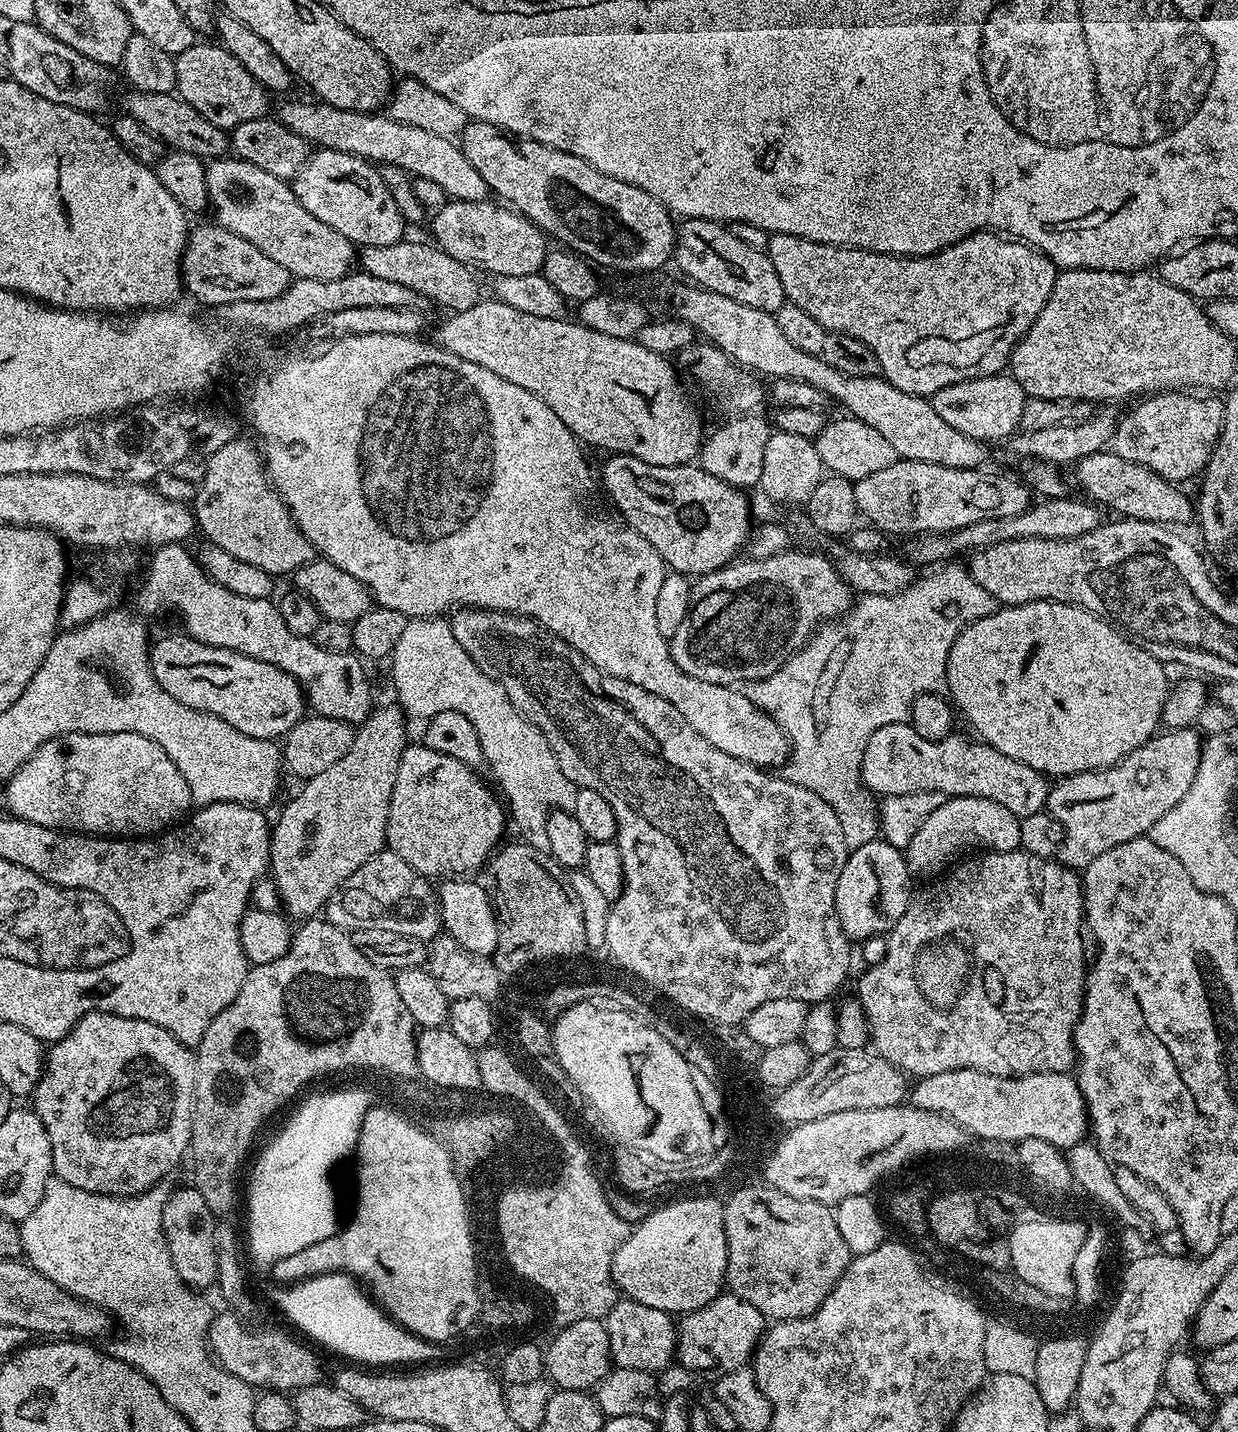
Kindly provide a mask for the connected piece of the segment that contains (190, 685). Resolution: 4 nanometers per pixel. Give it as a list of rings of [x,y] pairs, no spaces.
[[[187,634],[179,635],[164,636],[150,648],[152,673],[170,698],[194,710],[214,714],[250,738],[275,741],[287,736],[304,719],[306,693],[286,670],[234,650],[198,642]]]

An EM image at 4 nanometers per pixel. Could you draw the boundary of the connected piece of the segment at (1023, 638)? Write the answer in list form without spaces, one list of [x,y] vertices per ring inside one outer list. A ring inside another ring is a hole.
[[[1035,600],[1029,604],[997,607],[989,616],[978,618],[973,624],[968,624],[961,630],[954,646],[950,646],[946,690],[959,715],[963,719],[964,716],[968,719],[969,726],[973,728],[971,731],[984,743],[1018,762],[1026,762],[1026,766],[1034,766],[1034,770],[1049,777],[1063,778],[1073,776],[1075,772],[1096,772],[1099,768],[1108,768],[1152,739],[1157,731],[1156,726],[1161,723],[1164,701],[1168,699],[1170,691],[1170,681],[1168,682],[1168,676],[1164,671],[1165,665],[1155,660],[1152,653],[1147,652],[1145,648],[1140,647],[1093,612],[1087,612],[1085,608],[1075,608],[1072,604],[1059,604],[1053,600]]]

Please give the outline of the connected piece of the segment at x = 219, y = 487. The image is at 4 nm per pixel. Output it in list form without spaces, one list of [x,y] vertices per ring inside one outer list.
[[[244,438],[232,440],[226,446],[222,446],[222,450],[218,450],[212,456],[207,457],[204,465],[204,477],[202,478],[202,490],[198,490],[194,501],[194,515],[196,517],[196,527],[202,533],[203,539],[209,544],[216,544],[222,550],[226,550],[226,554],[230,554],[234,558],[242,558],[242,562],[250,562],[250,566],[258,566],[258,570],[266,570],[274,578],[280,578],[287,574],[294,574],[302,567],[303,564],[308,564],[314,558],[314,549],[312,543],[302,534],[302,530],[292,520],[290,510],[284,504],[283,498],[276,493],[276,489],[272,487],[268,478],[268,469],[264,466],[263,455],[255,443],[247,444]]]

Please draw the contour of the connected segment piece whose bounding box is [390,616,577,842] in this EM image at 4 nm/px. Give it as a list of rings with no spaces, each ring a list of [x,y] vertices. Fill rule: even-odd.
[[[434,616],[409,619],[406,630],[402,630],[402,635],[398,637],[398,646],[394,646],[390,663],[392,663],[392,684],[396,687],[395,699],[399,707],[403,708],[405,717],[417,716],[421,722],[424,722],[443,712],[457,712],[466,714],[466,718],[470,718],[470,723],[478,733],[478,742],[482,742],[484,764],[500,783],[499,791],[502,796],[504,791],[503,799],[506,801],[507,811],[511,819],[512,816],[516,819],[516,824],[524,835],[521,837],[528,842],[543,841],[548,813],[553,810],[571,810],[577,787],[570,782],[570,778],[566,778],[566,774],[562,774],[546,738],[512,705],[506,690],[502,690],[502,686],[494,682],[494,678],[482,674],[474,658],[470,658],[470,654],[462,650],[458,638],[454,638],[451,623],[447,619]]]

